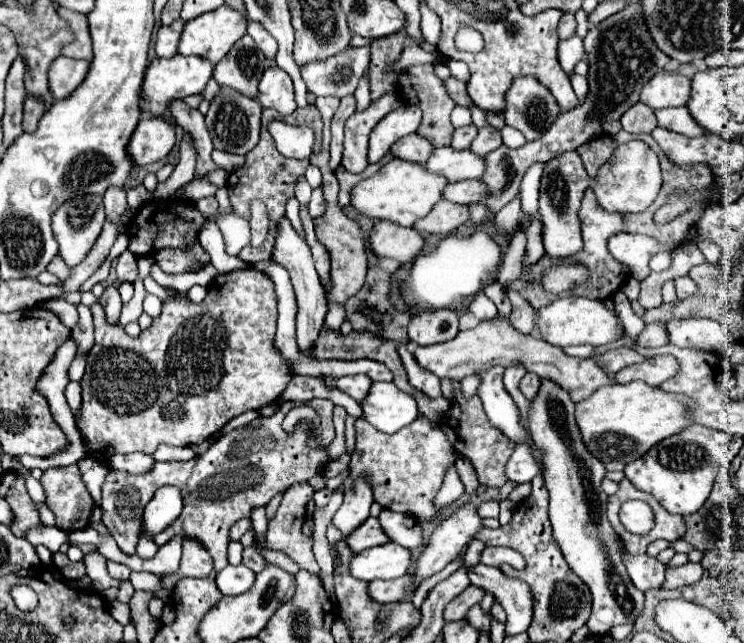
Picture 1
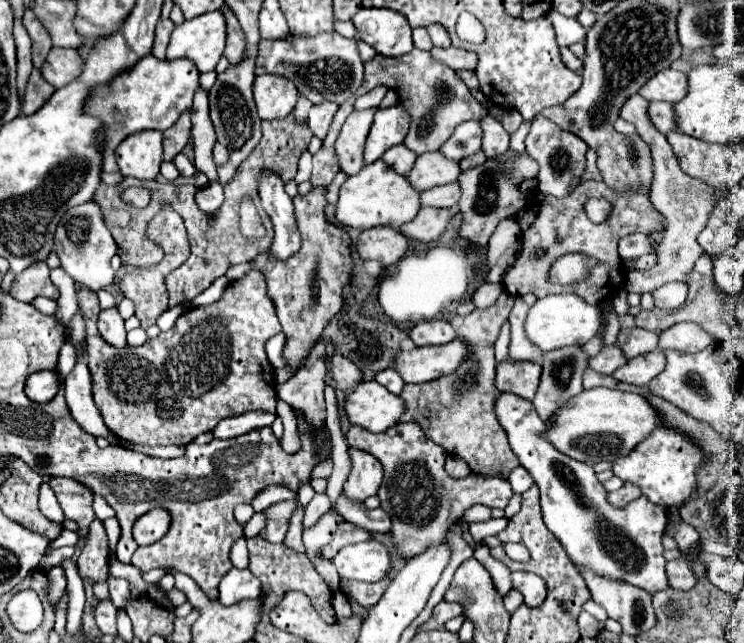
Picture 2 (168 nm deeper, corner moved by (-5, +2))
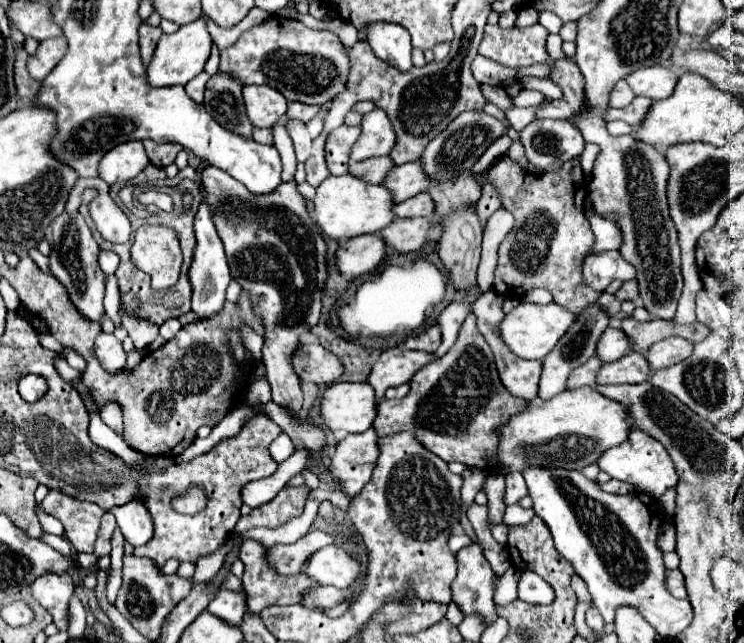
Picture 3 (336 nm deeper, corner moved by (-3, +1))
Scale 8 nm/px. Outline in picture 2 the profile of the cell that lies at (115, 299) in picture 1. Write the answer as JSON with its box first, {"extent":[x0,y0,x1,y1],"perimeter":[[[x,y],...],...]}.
{"extent":[98,308,126,348],"perimeter":[[[116,308],[100,312],[98,318],[98,332],[114,348],[124,348],[126,346],[126,330],[124,330],[124,320],[120,318]]]}

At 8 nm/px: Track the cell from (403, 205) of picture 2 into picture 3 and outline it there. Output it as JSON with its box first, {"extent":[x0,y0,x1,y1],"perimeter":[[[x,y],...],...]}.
{"extent":[314,173,396,239],"perimeter":[[[348,173],[340,177],[328,177],[316,189],[314,219],[322,229],[322,233],[330,239],[356,237],[364,233],[380,233],[386,225],[390,225],[396,219],[394,205],[396,203],[392,201],[392,193],[384,185],[372,185]]]}

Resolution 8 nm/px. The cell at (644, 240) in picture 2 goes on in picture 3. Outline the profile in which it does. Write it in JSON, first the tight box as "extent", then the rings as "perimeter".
{"extent":[586,205,622,253],"perimeter":[[[588,205],[586,217],[588,217],[590,227],[594,231],[594,237],[596,237],[592,253],[618,249],[622,245],[622,229],[620,229],[620,225],[614,219],[600,215],[592,205]]]}

